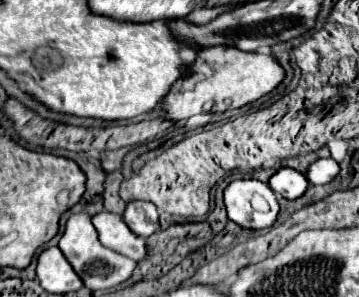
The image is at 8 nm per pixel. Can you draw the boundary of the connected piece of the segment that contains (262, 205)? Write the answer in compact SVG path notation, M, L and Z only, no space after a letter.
M254 178L230 182L224 190L224 204L228 218L248 230L272 226L280 210L272 188Z

